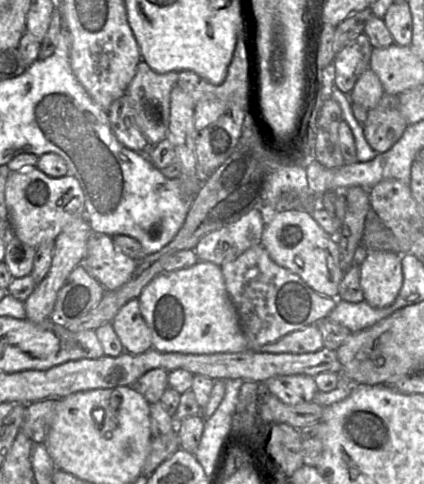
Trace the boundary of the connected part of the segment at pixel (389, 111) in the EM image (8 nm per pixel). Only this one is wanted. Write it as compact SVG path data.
M384 93L377 105L368 111L363 126L364 136L371 148L379 154L388 151L401 138L408 127L399 109L398 95Z

